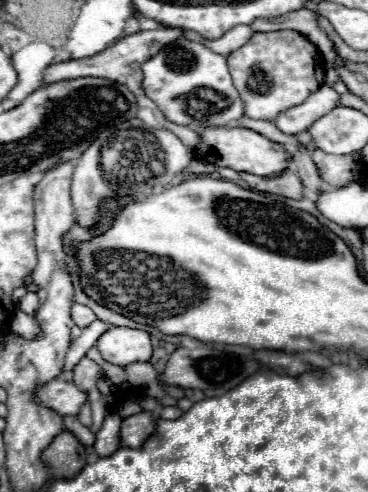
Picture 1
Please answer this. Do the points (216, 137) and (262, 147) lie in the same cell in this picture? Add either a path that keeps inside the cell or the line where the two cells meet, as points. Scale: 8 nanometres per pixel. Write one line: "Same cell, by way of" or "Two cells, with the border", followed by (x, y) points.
Same cell, by way of (239, 143)

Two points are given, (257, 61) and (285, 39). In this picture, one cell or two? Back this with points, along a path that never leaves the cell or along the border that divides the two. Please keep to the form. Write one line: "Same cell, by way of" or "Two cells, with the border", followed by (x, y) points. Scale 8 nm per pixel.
Same cell, by way of (270, 52)

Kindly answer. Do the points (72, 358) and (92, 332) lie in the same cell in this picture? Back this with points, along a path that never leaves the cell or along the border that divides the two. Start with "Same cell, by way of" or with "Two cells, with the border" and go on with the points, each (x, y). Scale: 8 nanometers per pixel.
Same cell, by way of (80, 345)

